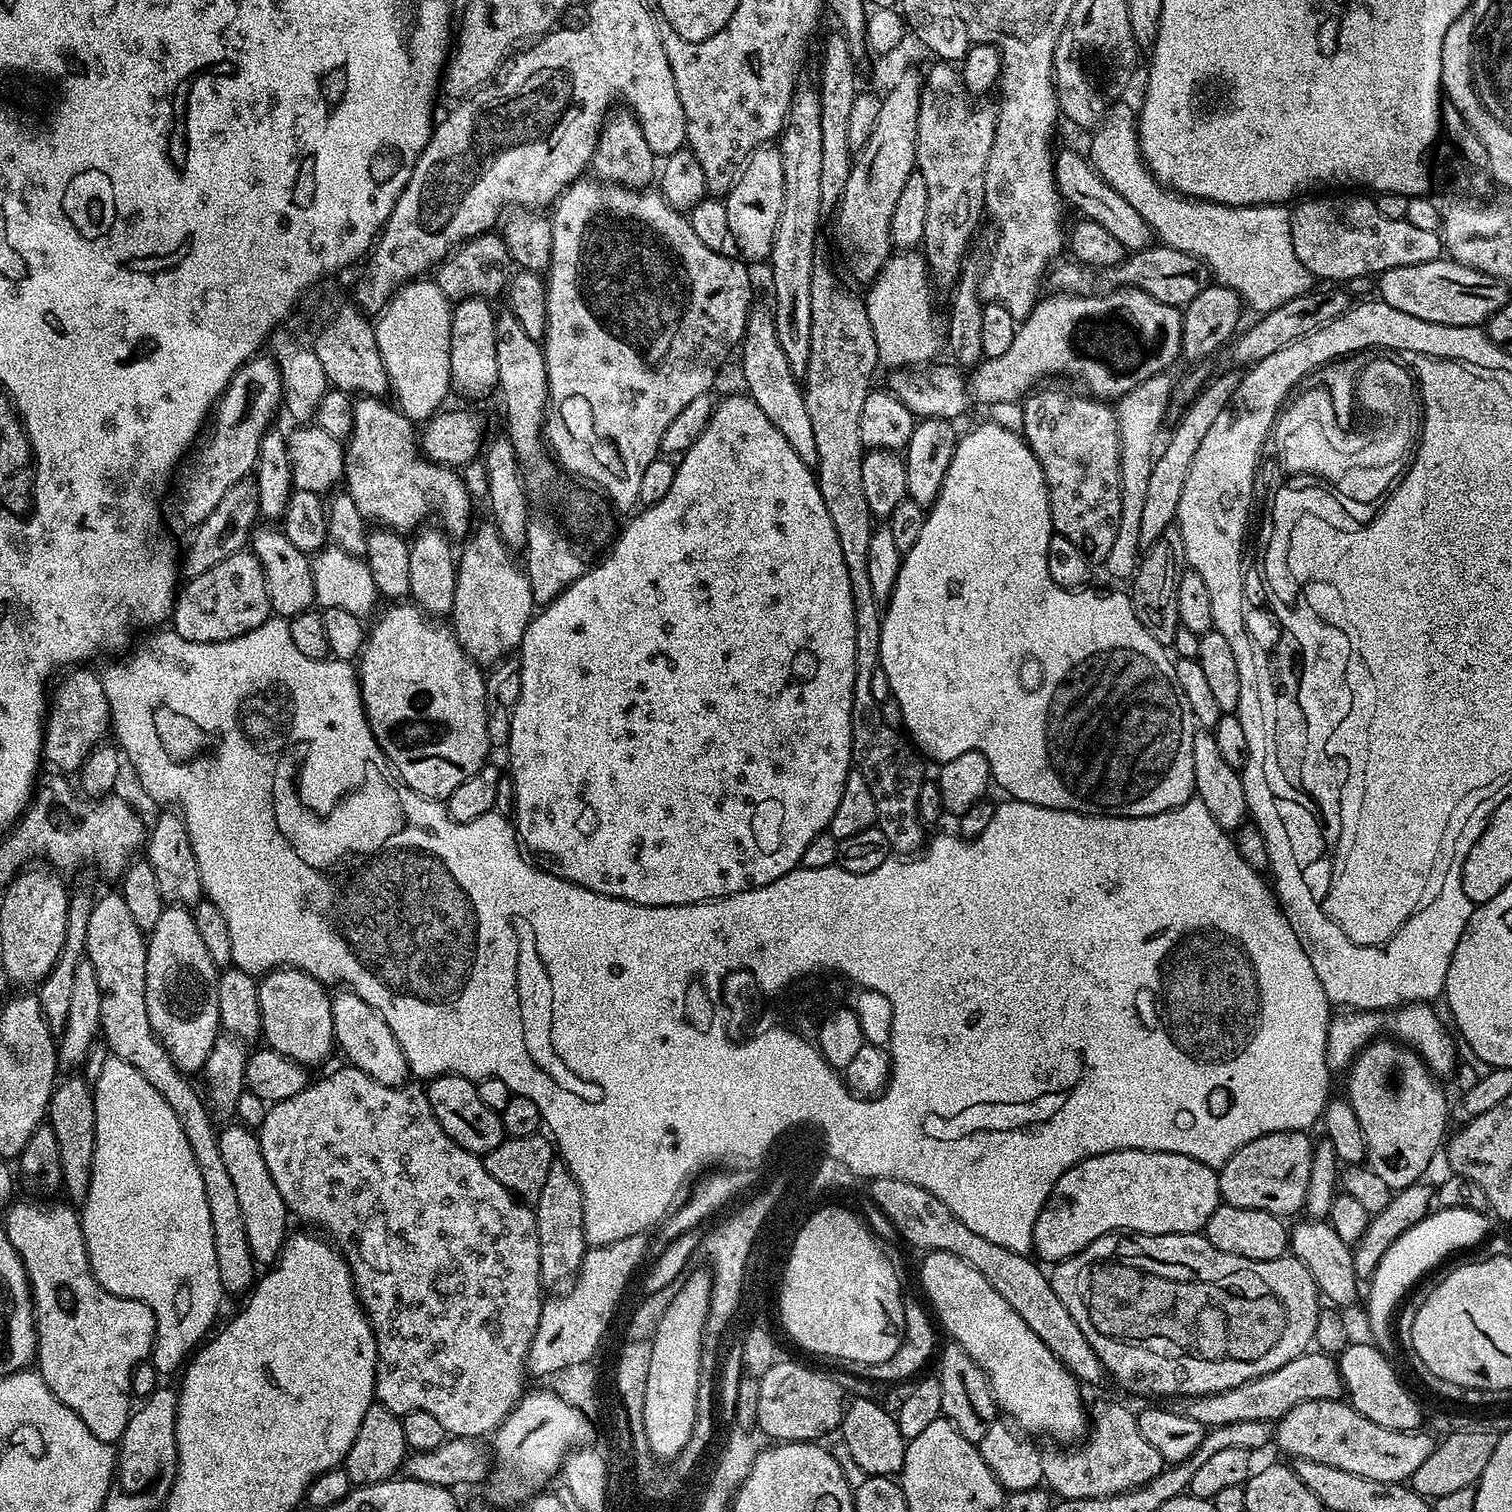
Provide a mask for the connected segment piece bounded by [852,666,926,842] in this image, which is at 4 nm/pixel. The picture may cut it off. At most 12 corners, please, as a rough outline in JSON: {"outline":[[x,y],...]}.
{"outline":[[872,668],[854,674],[852,762],[875,827],[920,839],[925,761],[886,726]]}

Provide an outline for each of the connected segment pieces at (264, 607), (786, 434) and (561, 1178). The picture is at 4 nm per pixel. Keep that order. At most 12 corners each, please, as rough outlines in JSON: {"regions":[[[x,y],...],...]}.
{"regions":[[[250,550],[186,583],[172,630],[233,640],[272,614]],[[748,314],[740,356],[747,395],[798,458],[818,451],[801,383],[776,322]],[[553,1162],[534,1202],[540,1278],[571,1281],[586,1251],[582,1190]]]}

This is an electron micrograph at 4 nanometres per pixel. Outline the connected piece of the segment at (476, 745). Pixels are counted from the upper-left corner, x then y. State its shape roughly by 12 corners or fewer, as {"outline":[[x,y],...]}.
{"outline":[[392,602],[358,657],[393,773],[443,801],[489,759],[486,676]]}

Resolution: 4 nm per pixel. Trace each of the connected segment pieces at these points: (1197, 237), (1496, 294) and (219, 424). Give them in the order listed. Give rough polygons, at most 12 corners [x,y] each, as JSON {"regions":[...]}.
{"regions":[[[1113,104],[1086,156],[1163,247],[1256,314],[1313,291],[1285,205],[1165,188]],[[1451,258],[1379,273],[1410,318],[1474,328],[1509,285]],[[271,355],[237,370],[212,433],[178,468],[176,512],[195,529],[255,469],[281,411]]]}

